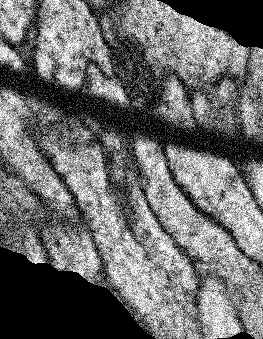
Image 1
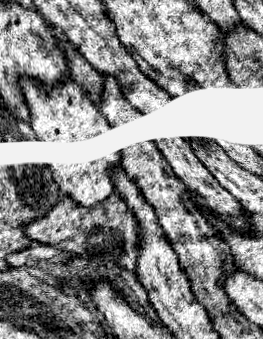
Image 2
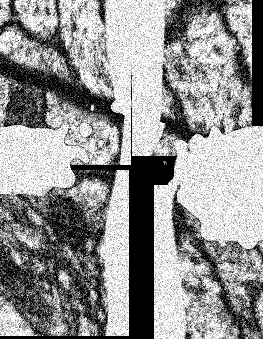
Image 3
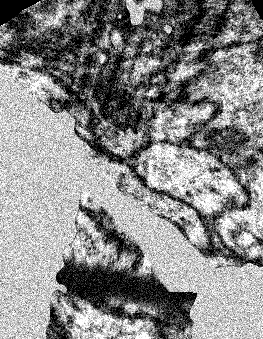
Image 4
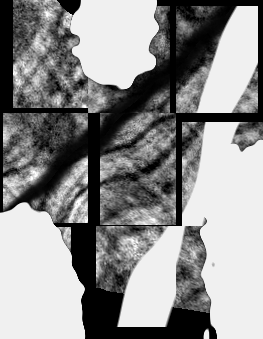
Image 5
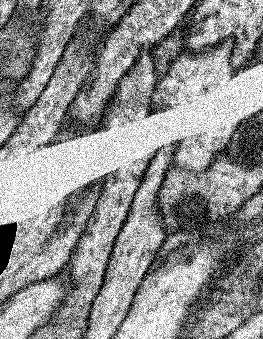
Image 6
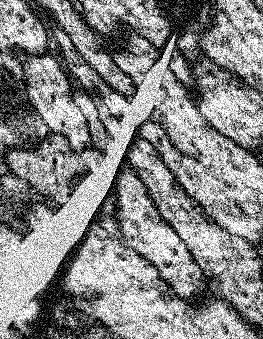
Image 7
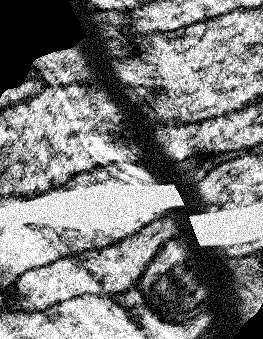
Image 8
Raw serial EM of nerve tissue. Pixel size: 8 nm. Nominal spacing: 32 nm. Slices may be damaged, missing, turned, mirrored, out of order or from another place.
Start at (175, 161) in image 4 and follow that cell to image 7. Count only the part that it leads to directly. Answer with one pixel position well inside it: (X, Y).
(50, 89)

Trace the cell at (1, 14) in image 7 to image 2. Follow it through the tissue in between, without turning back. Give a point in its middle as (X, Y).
(0, 34)

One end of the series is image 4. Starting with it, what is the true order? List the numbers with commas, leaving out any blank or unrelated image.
4, 3, 5, 2, 6, 1, 8, 7

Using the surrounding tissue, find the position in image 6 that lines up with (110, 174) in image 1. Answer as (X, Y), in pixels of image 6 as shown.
(80, 97)

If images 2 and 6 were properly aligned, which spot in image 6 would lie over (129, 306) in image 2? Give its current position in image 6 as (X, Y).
(175, 264)

